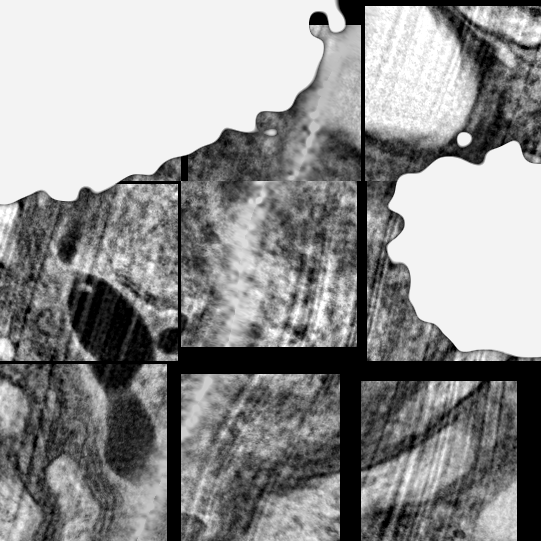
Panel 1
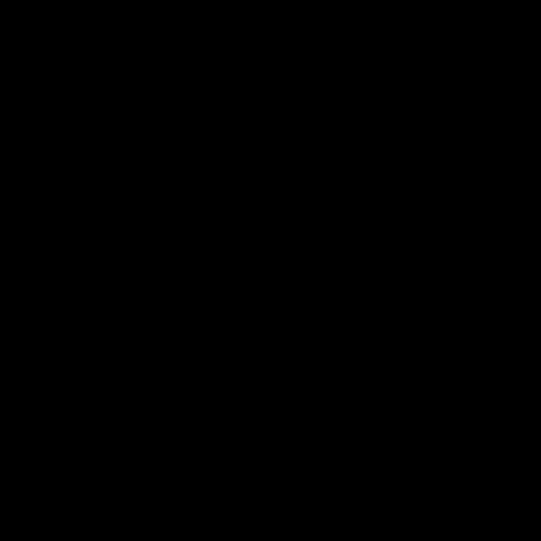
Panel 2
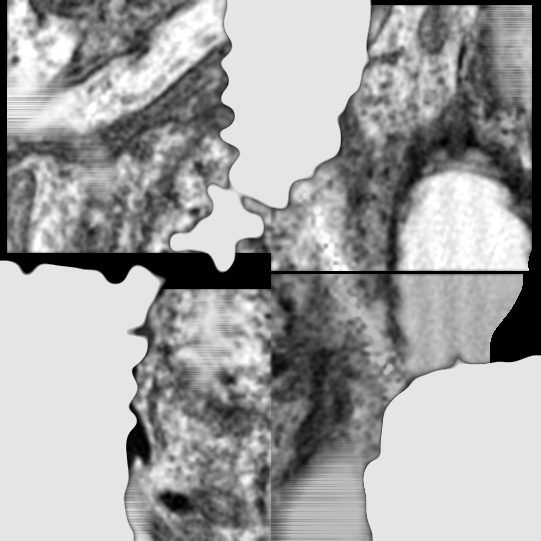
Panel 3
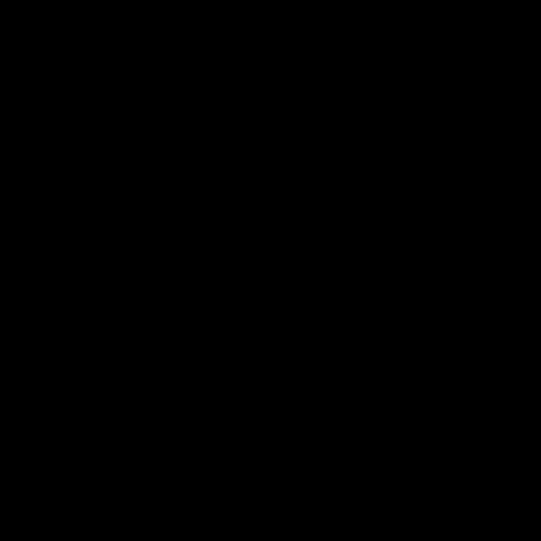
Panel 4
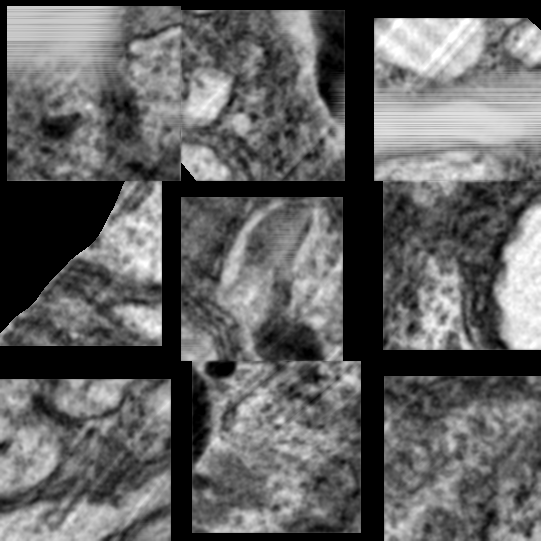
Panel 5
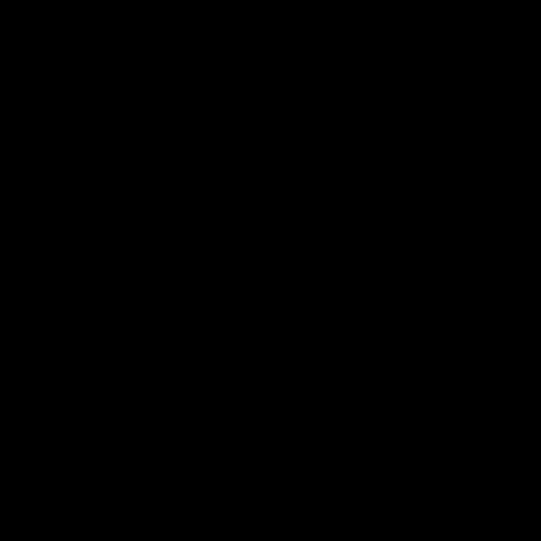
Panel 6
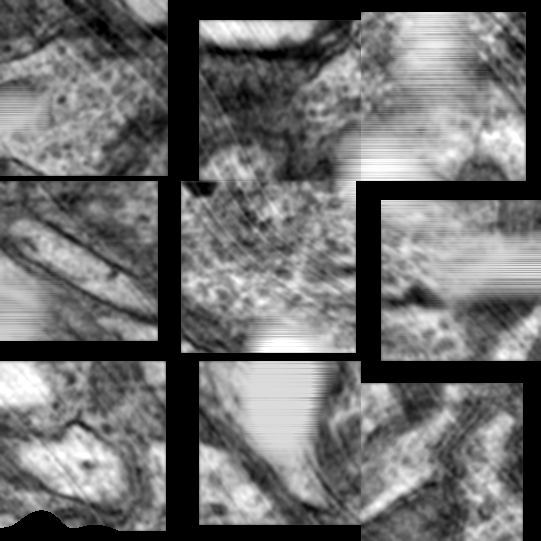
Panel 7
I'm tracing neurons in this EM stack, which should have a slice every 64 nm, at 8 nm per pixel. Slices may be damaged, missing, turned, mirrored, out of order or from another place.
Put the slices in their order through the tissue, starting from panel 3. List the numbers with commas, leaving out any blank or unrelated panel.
3, 1, 5, 7

